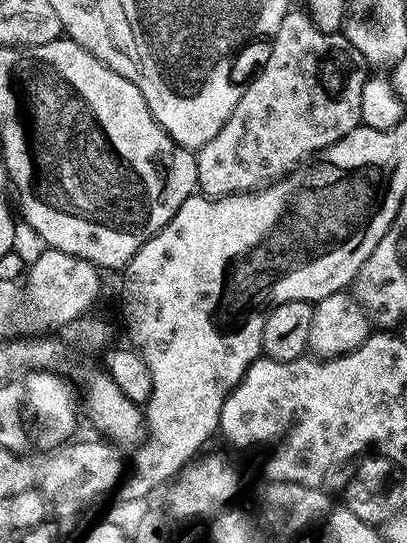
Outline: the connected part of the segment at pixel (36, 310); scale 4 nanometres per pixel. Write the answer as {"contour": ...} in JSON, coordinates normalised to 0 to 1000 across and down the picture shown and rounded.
{"contour":[[[106,459],[79,484],[74,479],[61,499],[61,549],[84,586],[96,586],[115,602],[155,602],[199,586],[243,543],[243,506],[246,494],[199,473]]]}

